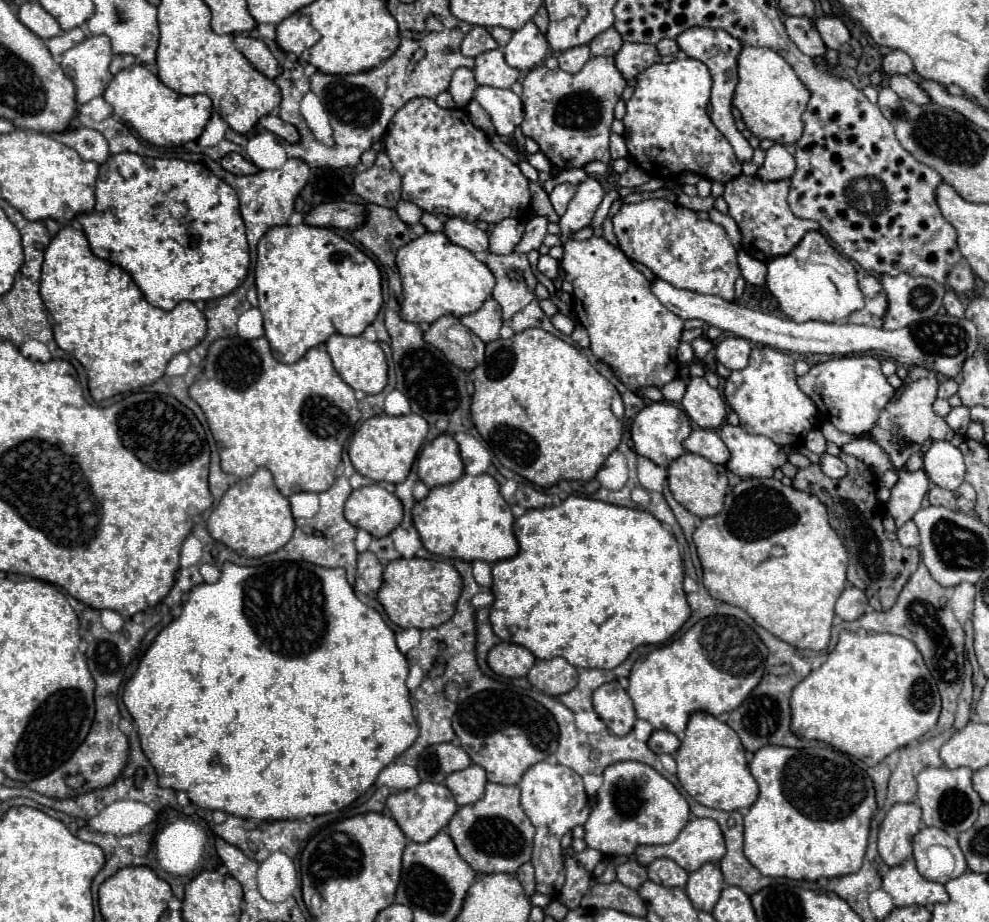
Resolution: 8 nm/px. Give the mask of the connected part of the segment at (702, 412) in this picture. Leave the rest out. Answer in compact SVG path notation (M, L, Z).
M703 376L689 380L681 404L687 416L701 428L717 430L727 416L727 408L721 394L711 388Z

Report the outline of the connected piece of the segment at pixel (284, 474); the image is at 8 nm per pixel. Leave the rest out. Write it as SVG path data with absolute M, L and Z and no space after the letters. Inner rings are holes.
M239 336L215 340L207 350L201 376L189 388L189 396L207 416L207 424L219 448L221 470L237 478L247 478L263 466L273 474L275 486L283 496L303 490L325 492L335 482L343 444L361 418L353 388L341 380L323 348L311 348L295 364L281 364L273 358L269 342L263 336L255 340L243 340Z

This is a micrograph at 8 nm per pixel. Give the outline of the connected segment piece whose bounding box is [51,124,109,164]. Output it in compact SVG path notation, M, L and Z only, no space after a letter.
M79 124L75 128L67 128L51 136L69 148L75 148L83 160L93 160L97 164L103 164L109 158L107 140L97 130L91 130Z

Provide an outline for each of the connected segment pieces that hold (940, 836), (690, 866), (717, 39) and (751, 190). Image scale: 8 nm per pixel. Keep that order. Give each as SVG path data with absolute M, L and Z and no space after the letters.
M921 828L915 838L913 838L913 858L917 862L917 870L921 874L925 874L925 850L927 846L931 844L941 844L945 848L951 850L951 854L955 856L955 870L953 870L953 878L961 876L965 870L967 870L967 864L965 864L965 856L963 852L959 850L959 844L957 844L957 838L945 834L943 830L939 828Z
M693 818L687 822L687 826L679 832L679 836L671 842L671 844L657 844L657 846L637 846L635 848L635 860L643 866L649 866L653 860L657 858L671 858L675 864L679 864L681 868L685 868L687 872L697 870L699 866L703 866L705 862L719 862L725 854L725 840L721 828L717 826L717 822L713 818Z
M689 28L681 32L675 42L679 48L689 56L699 62L703 62L709 68L709 74L713 78L713 88L711 88L711 120L719 128L719 132L731 142L735 156L739 162L747 162L753 156L753 148L749 142L743 138L743 134L735 128L735 120L731 116L731 98L737 86L737 56L741 52L741 42L737 42L733 36L729 36L723 30L709 30L709 28Z
M737 176L725 184L725 202L729 206L729 216L737 222L743 242L741 248L761 262L767 262L769 258L787 254L793 250L793 246L803 238L809 230L819 230L819 224L815 220L799 218L791 212L787 204L787 192L789 192L791 180L777 180L777 182L763 182L757 176Z

